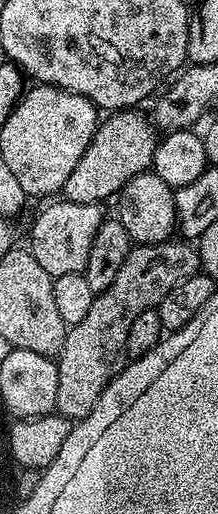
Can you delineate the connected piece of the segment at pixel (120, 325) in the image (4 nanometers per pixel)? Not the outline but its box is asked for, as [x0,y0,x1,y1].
[56,238,201,422]

